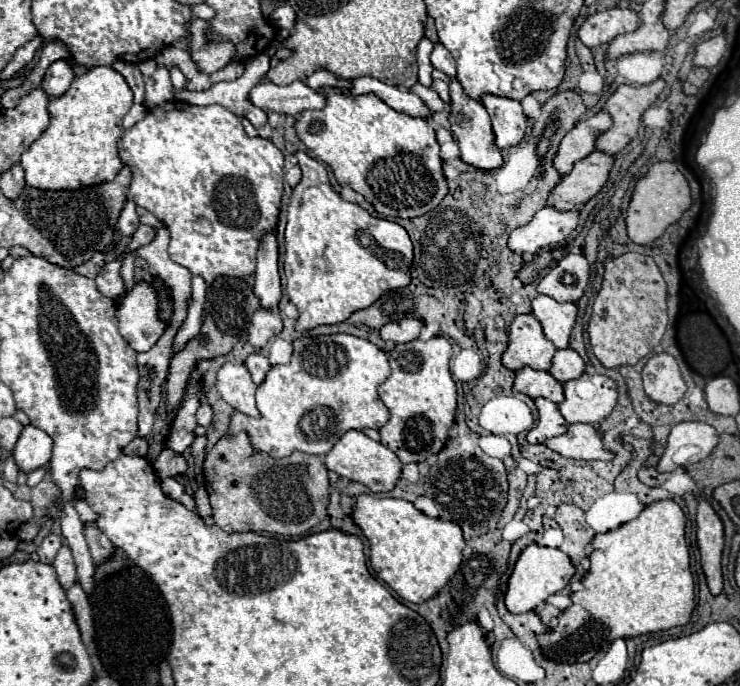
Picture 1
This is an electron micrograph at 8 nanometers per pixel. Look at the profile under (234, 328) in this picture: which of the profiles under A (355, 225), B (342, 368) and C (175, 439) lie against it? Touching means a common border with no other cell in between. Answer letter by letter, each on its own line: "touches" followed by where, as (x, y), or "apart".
A: apart
B: apart
C: touches (179, 404)

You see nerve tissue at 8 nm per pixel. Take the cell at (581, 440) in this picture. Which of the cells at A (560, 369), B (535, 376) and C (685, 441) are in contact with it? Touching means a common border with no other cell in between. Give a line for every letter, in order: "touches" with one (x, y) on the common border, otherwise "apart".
A: apart
B: apart
C: apart

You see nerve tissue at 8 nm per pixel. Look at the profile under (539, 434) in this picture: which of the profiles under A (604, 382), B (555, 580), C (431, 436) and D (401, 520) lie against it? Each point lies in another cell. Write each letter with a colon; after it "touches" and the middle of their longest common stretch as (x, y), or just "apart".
A: touches (561, 414)
B: apart
C: apart
D: apart

